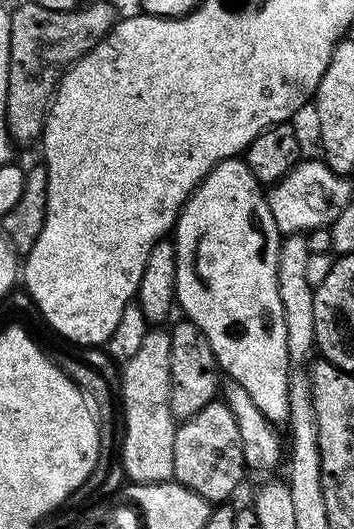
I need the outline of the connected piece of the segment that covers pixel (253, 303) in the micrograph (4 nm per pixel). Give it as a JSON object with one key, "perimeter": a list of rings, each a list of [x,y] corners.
{"perimeter":[[[231,158],[220,162],[208,173],[194,189],[194,193],[186,199],[178,214],[178,223],[172,229],[172,239],[176,250],[176,304],[179,309],[183,308],[185,319],[191,320],[198,329],[208,338],[208,346],[212,346],[212,354],[216,354],[216,362],[223,373],[226,372],[231,381],[244,390],[248,390],[252,402],[260,406],[260,410],[275,426],[282,426],[290,420],[290,359],[288,358],[288,326],[284,326],[284,302],[280,302],[280,290],[278,289],[278,255],[284,239],[283,233],[279,232],[276,222],[272,218],[272,210],[268,210],[266,192],[263,185],[258,183],[257,178],[248,170],[245,159]]]}

